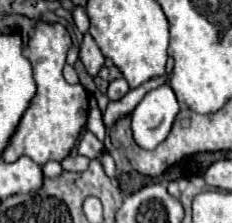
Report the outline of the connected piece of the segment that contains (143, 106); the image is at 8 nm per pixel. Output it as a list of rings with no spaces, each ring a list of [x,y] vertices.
[[[163,84],[147,92],[131,112],[131,130],[135,142],[145,150],[153,150],[171,132],[179,110],[181,104],[171,86]]]

